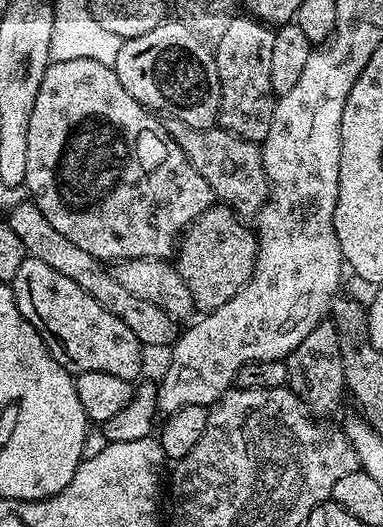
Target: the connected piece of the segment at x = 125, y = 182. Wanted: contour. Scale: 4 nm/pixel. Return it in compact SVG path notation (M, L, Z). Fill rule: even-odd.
M94 59L52 61L46 75L42 75L42 87L38 87L38 99L34 99L34 111L30 115L30 135L26 135L26 179L22 185L23 188L28 188L27 196L38 207L38 211L46 215L46 220L50 222L50 227L54 227L54 231L66 235L70 243L82 247L82 251L90 251L90 255L94 255L99 261L123 263L143 257L171 258L184 230L214 204L212 189L206 179L202 179L202 175L194 171L192 161L182 151L182 147L178 147L162 121L160 125L159 120L161 118L155 112L145 109L142 103L138 103L138 99L134 99L134 95L130 95L130 91L126 91L126 87L122 87L115 68L111 65L94 63Z

